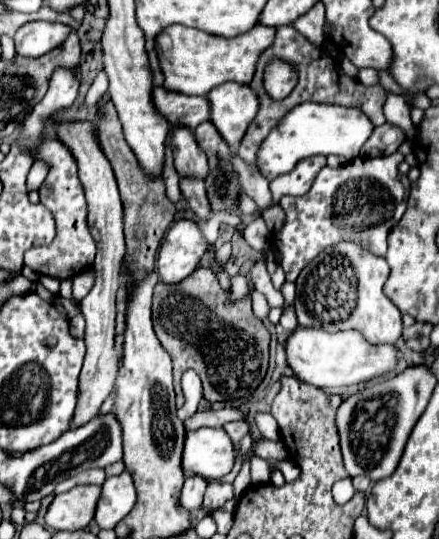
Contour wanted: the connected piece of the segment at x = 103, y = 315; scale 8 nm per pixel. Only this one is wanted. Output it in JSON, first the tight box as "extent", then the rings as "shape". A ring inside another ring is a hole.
{"extent":[55,121,125,427],"shape":[[[73,121],[59,123],[55,127],[57,137],[67,143],[73,151],[79,167],[79,179],[85,189],[87,205],[89,205],[89,229],[93,239],[97,241],[97,257],[93,263],[95,285],[81,301],[81,311],[87,321],[85,329],[85,345],[87,355],[79,377],[79,397],[75,407],[73,425],[79,427],[87,423],[91,417],[99,413],[101,403],[109,397],[115,377],[117,377],[117,351],[115,351],[115,293],[121,285],[121,265],[125,255],[125,239],[123,239],[123,205],[119,199],[119,189],[115,183],[115,175],[111,163],[107,161],[99,141],[97,141],[97,125],[93,121]]]}

